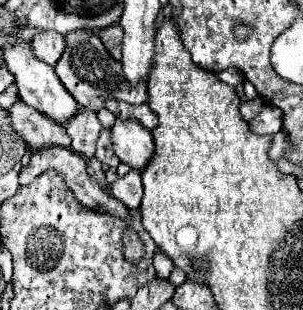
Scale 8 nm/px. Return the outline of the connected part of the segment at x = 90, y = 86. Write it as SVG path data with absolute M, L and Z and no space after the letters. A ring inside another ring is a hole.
M85 29L69 31L65 35L65 51L63 51L59 63L55 65L55 73L61 79L61 83L65 85L65 89L73 95L73 99L81 107L87 107L93 111L99 111L107 97L115 97L119 101L133 103L133 105L147 101L147 85L139 83L137 87L131 87L127 83L127 79L123 77L121 63L115 61L107 53L107 49L103 47L103 43L97 39L95 33L89 33Z

